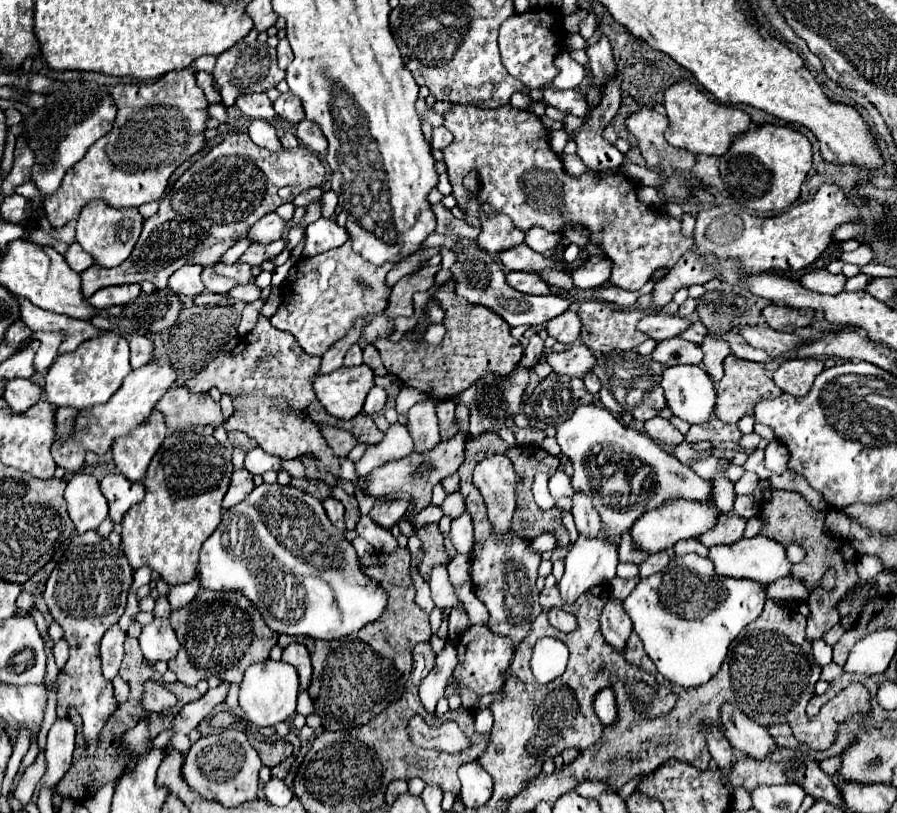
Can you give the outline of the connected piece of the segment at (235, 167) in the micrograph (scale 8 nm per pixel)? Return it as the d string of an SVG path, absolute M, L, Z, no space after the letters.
M247 132L225 134L223 142L215 144L171 186L159 202L157 214L143 222L143 232L133 254L119 268L99 268L93 264L81 272L83 298L107 286L143 280L165 288L169 276L181 266L213 266L223 252L247 236L259 218L285 202L293 202L299 192L321 186L323 180L325 168L319 156L307 148L299 146L273 154L257 146Z

